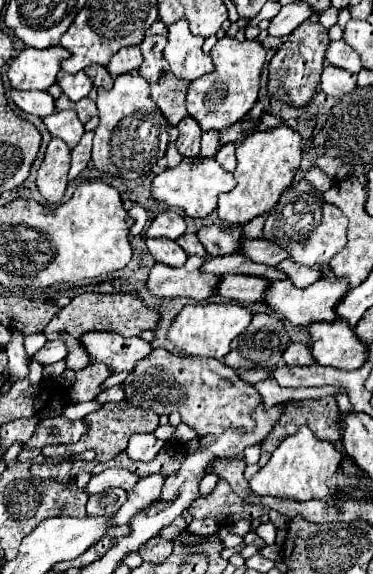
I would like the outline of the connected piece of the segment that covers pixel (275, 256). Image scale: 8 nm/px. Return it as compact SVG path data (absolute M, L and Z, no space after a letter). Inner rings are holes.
M245 239L243 241L243 249L239 249L239 253L243 253L245 257L249 257L255 263L263 263L263 265L277 265L283 259L287 259L287 253L277 247L275 243L267 241L267 239Z

